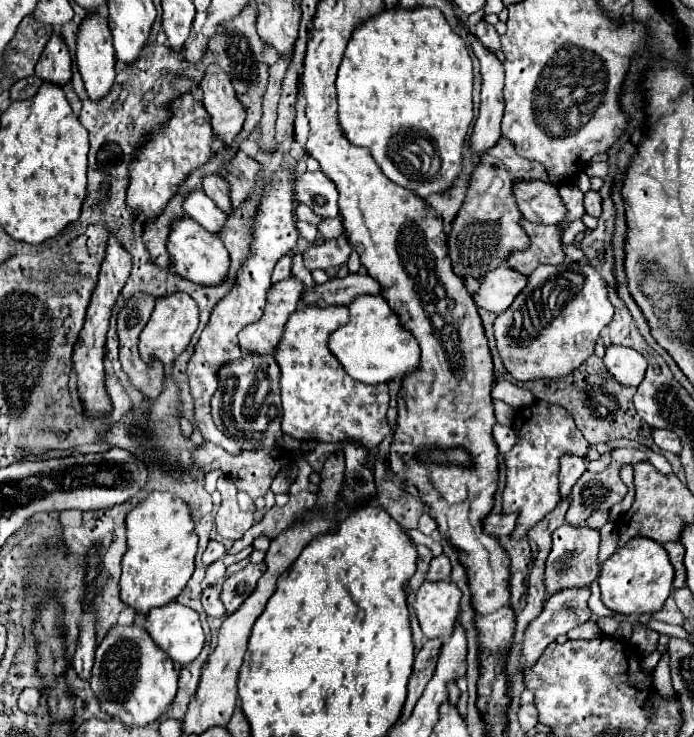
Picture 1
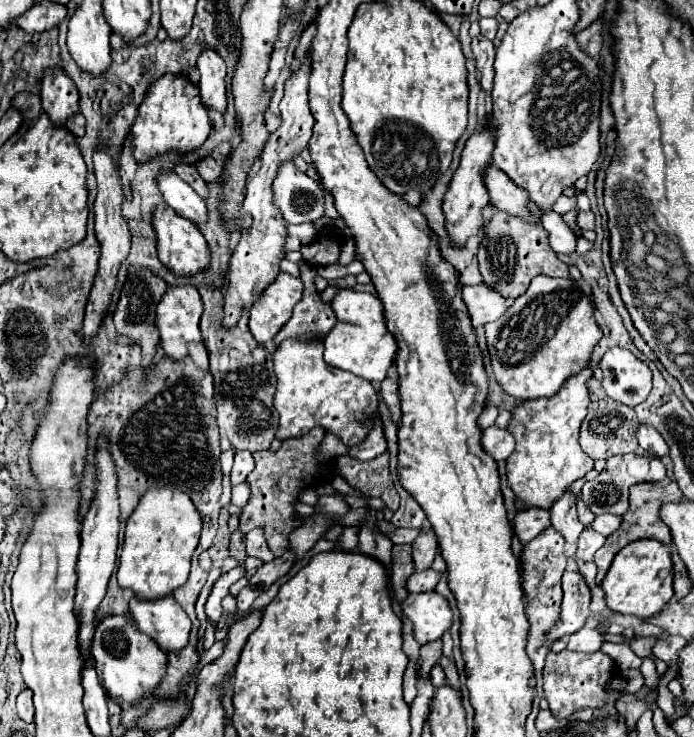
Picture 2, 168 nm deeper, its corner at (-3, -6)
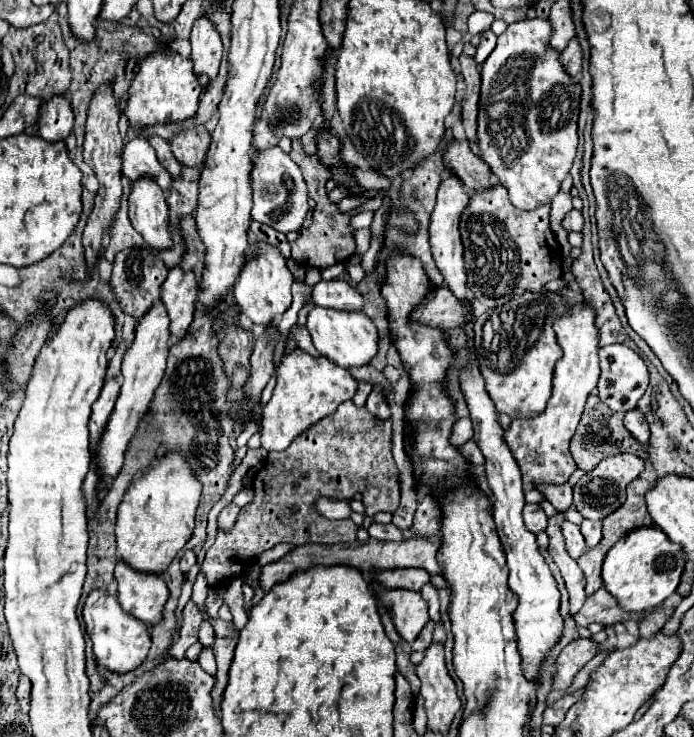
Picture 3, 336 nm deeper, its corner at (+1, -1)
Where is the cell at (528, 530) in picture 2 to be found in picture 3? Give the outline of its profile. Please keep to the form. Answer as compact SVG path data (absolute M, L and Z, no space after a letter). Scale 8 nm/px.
M526 504L524 506L524 526L526 530L530 530L532 534L538 534L542 530L546 530L548 526L548 516L542 510L540 504Z

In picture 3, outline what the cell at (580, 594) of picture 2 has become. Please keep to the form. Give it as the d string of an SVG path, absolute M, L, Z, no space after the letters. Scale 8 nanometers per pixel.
M562 514L548 518L548 528L546 528L546 532L550 536L548 552L562 572L562 578L566 582L566 590L570 594L570 610L572 610L572 616L576 616L578 610L584 606L584 600L586 600L584 576L582 576L582 570L578 568L576 560L570 558L570 554L564 548L564 538L560 534L560 522L562 520L564 520Z

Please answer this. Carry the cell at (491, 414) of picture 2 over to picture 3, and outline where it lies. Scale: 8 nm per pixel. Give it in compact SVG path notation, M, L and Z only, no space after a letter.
M460 418L456 424L454 424L454 430L452 430L452 442L456 446L462 446L462 442L468 442L474 434L474 426L472 426L472 420L470 418Z

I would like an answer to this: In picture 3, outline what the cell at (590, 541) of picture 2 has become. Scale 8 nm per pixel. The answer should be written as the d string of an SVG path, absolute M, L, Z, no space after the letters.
M584 520L580 524L582 536L586 538L586 548L594 548L602 540L602 522L600 520Z

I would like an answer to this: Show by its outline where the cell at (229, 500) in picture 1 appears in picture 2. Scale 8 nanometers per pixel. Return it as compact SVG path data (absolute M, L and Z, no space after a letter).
M240 531L232 533L232 539L230 539L230 555L236 557L240 561L239 567L245 568L245 561L247 559L246 551L244 551L244 535Z

